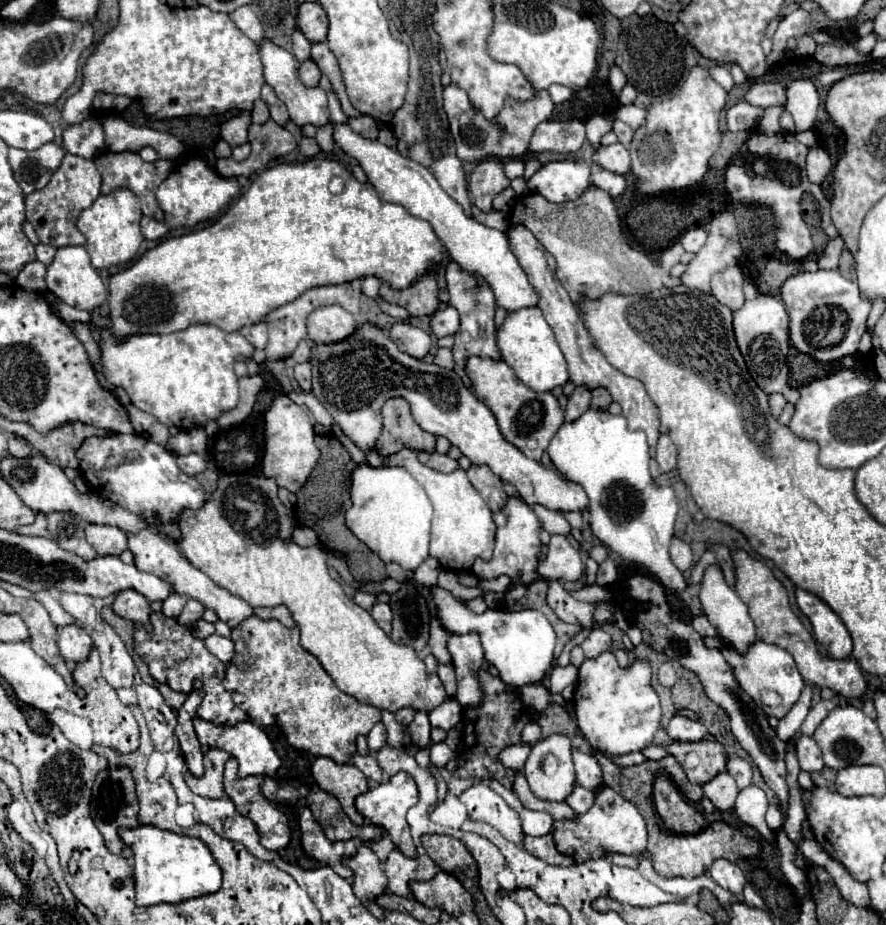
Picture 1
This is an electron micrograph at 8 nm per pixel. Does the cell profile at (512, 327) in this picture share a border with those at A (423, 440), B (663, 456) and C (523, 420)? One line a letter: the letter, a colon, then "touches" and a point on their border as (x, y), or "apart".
A: apart
B: apart
C: touches (521, 379)

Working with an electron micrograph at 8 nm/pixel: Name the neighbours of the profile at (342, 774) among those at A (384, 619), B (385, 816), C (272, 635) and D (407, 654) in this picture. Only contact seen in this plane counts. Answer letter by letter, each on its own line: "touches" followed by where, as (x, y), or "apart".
A: apart
B: touches (357, 808)
C: touches (331, 759)
D: apart

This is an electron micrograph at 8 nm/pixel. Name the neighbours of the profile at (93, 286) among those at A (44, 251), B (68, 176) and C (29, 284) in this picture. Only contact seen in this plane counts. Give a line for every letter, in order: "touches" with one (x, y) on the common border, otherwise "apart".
A: touches (53, 257)
B: touches (70, 245)
C: touches (45, 277)

